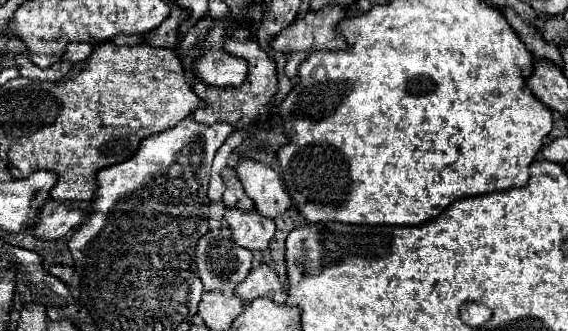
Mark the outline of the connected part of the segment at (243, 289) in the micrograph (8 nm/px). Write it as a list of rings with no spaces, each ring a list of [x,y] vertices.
[[[259,265],[259,267],[251,269],[247,279],[235,287],[235,295],[239,299],[243,299],[243,303],[251,303],[257,297],[273,299],[281,289],[283,289],[283,285],[281,285],[277,273],[273,271],[273,267]]]

